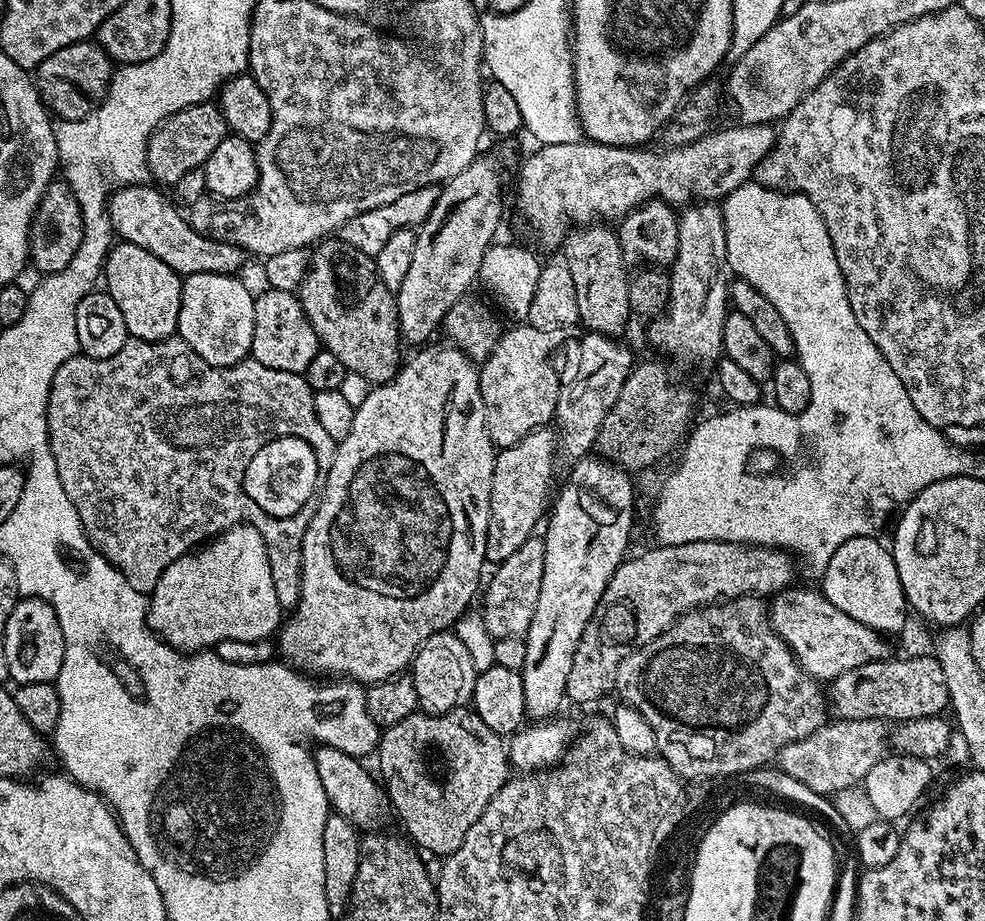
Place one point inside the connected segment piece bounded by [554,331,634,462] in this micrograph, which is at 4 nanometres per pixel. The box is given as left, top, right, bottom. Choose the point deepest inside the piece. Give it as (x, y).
(604, 365)

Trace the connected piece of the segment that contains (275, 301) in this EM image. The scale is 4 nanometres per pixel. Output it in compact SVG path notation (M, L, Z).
M277 288L255 297L255 302L251 359L274 370L303 373L318 348L318 337L304 312L303 303L293 293Z

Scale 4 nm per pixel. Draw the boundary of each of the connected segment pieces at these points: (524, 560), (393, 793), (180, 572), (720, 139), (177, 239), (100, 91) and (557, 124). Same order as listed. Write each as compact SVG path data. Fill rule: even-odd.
M532 535L510 558L495 565L492 581L488 584L488 596L484 600L484 628L492 640L511 636L525 637L534 610L538 606L538 594L542 590L542 566L544 565L544 541L539 535Z
M468 706L438 714L423 710L410 713L402 718L402 722L383 729L379 756L379 775L386 785L395 815L409 832L407 835L411 843L417 849L425 853L433 852L439 858L453 856L458 846L462 846L466 830L470 830L470 826L474 826L474 822L482 818L486 806L495 798L510 775L509 749L505 741L494 730L490 730L490 726L482 722L480 715Z
M243 522L209 539L203 546L180 556L158 578L156 589L150 593L146 604L146 623L165 644L178 652L195 654L211 649L212 644L223 640L237 640L240 644L252 644L255 640L264 640L281 627L282 607L274 590L274 581L270 574L270 562L267 561L263 534L255 523Z
M761 122L755 126L733 126L709 136L700 136L689 144L676 146L676 156L660 160L656 164L656 184L660 184L660 199L672 206L686 206L692 201L723 201L738 186L753 179L756 163L776 145L777 129L771 123Z
M128 186L120 189L118 192L111 193L111 201L116 202L132 202L134 204L142 204L142 232L138 233L138 228L134 224L127 226L127 232L132 235L129 237L135 238L134 242L143 249L148 249L155 257L158 257L162 262L166 262L171 269L174 269L181 276L200 273L211 267L211 259L204 256L201 258L199 253L202 248L198 244L194 244L194 230L191 224L170 204L162 202L161 194L150 186Z
M80 40L76 44L70 46L62 46L62 50L58 50L54 54L50 54L50 58L46 58L34 70L34 83L39 93L40 99L53 113L60 115L61 121L81 120L92 113L94 108L98 108L104 100L104 95L108 92L108 87L112 81L112 73L114 71L113 61L100 47L99 43L89 42L88 40Z
M520 10L509 12L512 18L512 48L524 40L524 60L516 60L520 52L508 52L496 60L496 44L483 49L482 64L491 79L502 82L522 110L522 128L529 132L536 144L574 143L581 135L576 115L576 78L574 75L574 48L570 43L570 16L567 11L554 14L524 14Z

